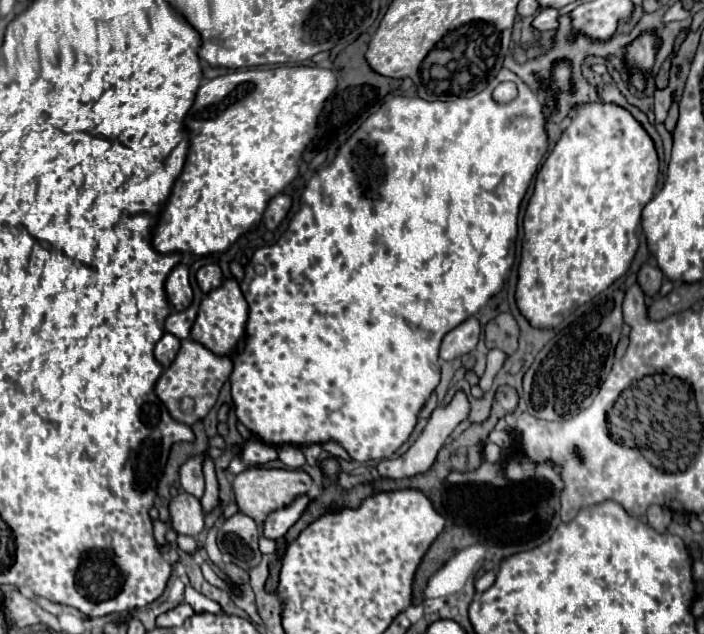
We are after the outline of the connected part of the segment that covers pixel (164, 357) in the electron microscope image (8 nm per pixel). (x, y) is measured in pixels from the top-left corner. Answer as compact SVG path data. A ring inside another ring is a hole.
M165 333L161 337L161 341L155 345L155 359L161 363L163 369L167 369L173 363L173 359L179 351L179 345L181 345L181 341L175 339L175 335L171 335L171 333Z

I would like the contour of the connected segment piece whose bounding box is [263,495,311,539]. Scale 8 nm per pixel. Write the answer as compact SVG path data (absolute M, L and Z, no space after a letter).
M299 495L289 507L273 511L265 519L265 523L263 523L263 535L267 539L279 539L279 537L283 537L289 531L289 527L301 517L301 513L305 511L305 507L309 503L311 503L309 495Z

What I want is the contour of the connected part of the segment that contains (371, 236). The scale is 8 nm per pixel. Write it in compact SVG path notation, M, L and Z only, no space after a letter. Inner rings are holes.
M501 69L491 87L471 99L455 99L451 103L427 103L419 97L393 97L371 115L347 143L339 149L335 161L317 171L301 195L301 207L289 223L289 229L271 247L259 249L245 269L243 295L249 305L249 319L245 327L245 345L235 347L229 357L233 361L231 371L231 397L237 419L263 443L281 445L315 445L335 441L351 459L367 463L373 459L389 459L403 443L409 441L419 411L441 381L439 347L443 337L473 317L501 287L507 271L515 261L517 217L521 201L527 193L529 181L537 171L537 165L547 151L545 115L539 97L509 69ZM501 81L513 81L519 85L519 95L511 103L499 105L493 101L491 91Z

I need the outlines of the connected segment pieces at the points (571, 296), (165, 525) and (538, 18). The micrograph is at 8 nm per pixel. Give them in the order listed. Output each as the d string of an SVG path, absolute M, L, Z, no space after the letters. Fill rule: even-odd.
M585 103L583 107L577 109L577 113L573 115L573 119L569 123L569 127L561 133L557 145L553 147L547 161L539 169L537 181L535 181L535 191L533 191L533 197L531 197L531 201L527 205L527 211L525 211L525 221L523 221L525 237L523 237L523 247L521 247L519 281L517 281L517 289L515 289L515 303L517 303L519 311L521 311L521 315L533 327L537 327L537 329L555 329L577 307L585 305L595 295L605 291L613 281L617 281L621 275L625 275L625 271L629 269L629 265L631 265L631 261L633 261L633 257L637 253L637 247L639 247L637 227L641 225L641 211L653 197L653 191L657 187L657 177L659 177L659 159L657 159L655 145L653 145L651 137L643 131L643 127L639 127L639 123L631 117L631 113L627 109L617 107L617 105L609 105L609 103Z
M159 520L153 521L154 537L159 546L166 544L165 534L171 528L171 520L162 522Z
M543 9L541 13L535 15L535 21L533 25L539 29L539 31L553 31L559 27L559 11L557 9Z

